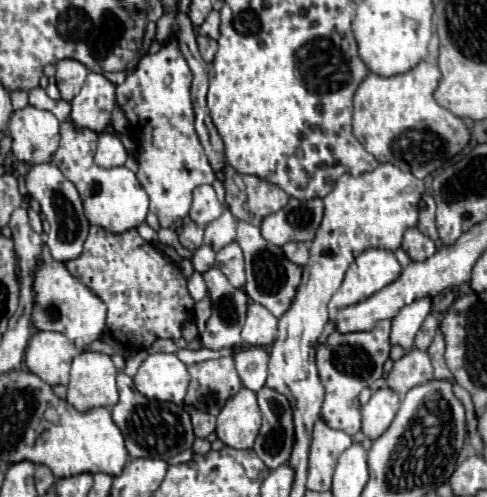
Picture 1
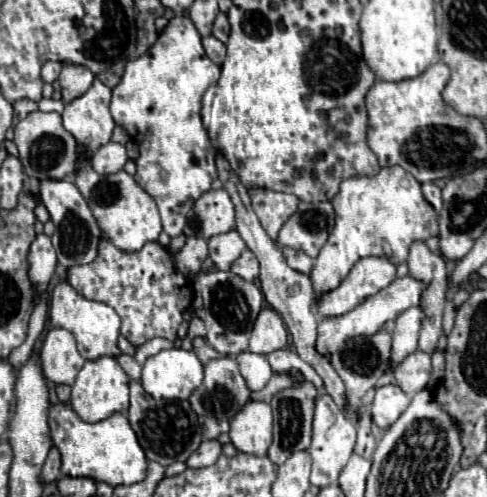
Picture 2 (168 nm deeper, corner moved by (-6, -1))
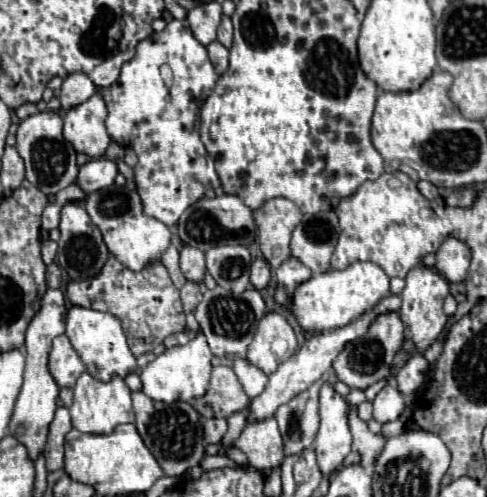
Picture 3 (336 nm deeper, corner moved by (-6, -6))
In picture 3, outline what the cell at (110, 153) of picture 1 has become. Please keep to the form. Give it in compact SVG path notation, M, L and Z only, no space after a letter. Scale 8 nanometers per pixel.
M93 158L87 164L79 168L75 184L83 190L83 194L91 194L95 190L103 190L107 186L113 186L113 180L117 176L117 164L107 158Z

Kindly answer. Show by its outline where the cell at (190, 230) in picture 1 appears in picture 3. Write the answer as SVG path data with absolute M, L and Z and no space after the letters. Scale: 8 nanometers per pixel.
M183 246L181 248L181 270L187 280L191 282L203 282L205 278L205 254L197 248Z

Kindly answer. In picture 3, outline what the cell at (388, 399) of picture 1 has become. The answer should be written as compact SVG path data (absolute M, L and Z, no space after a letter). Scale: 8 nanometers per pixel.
M385 386L373 400L373 418L381 424L397 420L405 408L405 400L399 394L397 386Z

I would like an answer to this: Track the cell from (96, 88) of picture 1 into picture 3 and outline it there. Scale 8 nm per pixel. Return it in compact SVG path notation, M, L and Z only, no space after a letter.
M95 92L87 102L71 108L65 114L63 136L73 144L77 152L83 152L91 158L105 154L111 138L105 130L107 108L103 98Z

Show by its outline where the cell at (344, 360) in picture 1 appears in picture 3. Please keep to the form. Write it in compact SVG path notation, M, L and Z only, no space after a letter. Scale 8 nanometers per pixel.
M387 312L375 318L375 322L369 326L367 334L363 338L357 338L357 342L349 342L343 352L335 358L333 370L341 382L345 382L349 388L365 390L367 386L375 384L377 380L385 378L391 370L393 358L397 350L401 348L405 340L405 324L401 322L397 312Z

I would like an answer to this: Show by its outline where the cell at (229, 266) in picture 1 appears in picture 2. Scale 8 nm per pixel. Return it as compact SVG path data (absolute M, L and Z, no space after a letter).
M245 249L239 257L239 261L235 261L235 265L231 265L231 271L239 277L243 277L245 281L255 281L259 277L259 263L257 263L257 257Z

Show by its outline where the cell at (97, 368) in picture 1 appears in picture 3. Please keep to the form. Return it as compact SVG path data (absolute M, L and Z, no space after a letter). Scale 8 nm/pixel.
M87 372L81 374L73 388L73 404L69 412L73 428L89 434L111 434L115 426L135 422L135 414L131 408L131 390L119 376L113 376L111 382L99 382Z

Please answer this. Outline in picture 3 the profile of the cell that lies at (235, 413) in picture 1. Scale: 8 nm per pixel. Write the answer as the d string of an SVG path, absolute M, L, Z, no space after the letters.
M275 418L247 424L235 446L243 450L249 458L249 464L261 472L269 472L281 466L285 460L283 438L279 434Z

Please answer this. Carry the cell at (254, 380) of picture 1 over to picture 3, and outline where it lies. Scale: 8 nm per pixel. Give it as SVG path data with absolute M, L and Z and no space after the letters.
M235 360L233 370L235 370L235 376L241 382L241 386L243 386L243 390L247 392L249 398L255 398L265 390L265 384L267 384L269 378L257 366L253 366L251 362Z

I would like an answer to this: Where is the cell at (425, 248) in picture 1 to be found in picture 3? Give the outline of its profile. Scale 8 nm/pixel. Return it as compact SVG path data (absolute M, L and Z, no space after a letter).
M413 268L407 274L407 286L401 292L399 314L409 330L409 338L415 342L419 352L425 352L427 346L433 344L433 340L439 336L439 332L447 322L447 314L443 312L443 300L447 294L449 294L449 284L439 272L431 268Z

